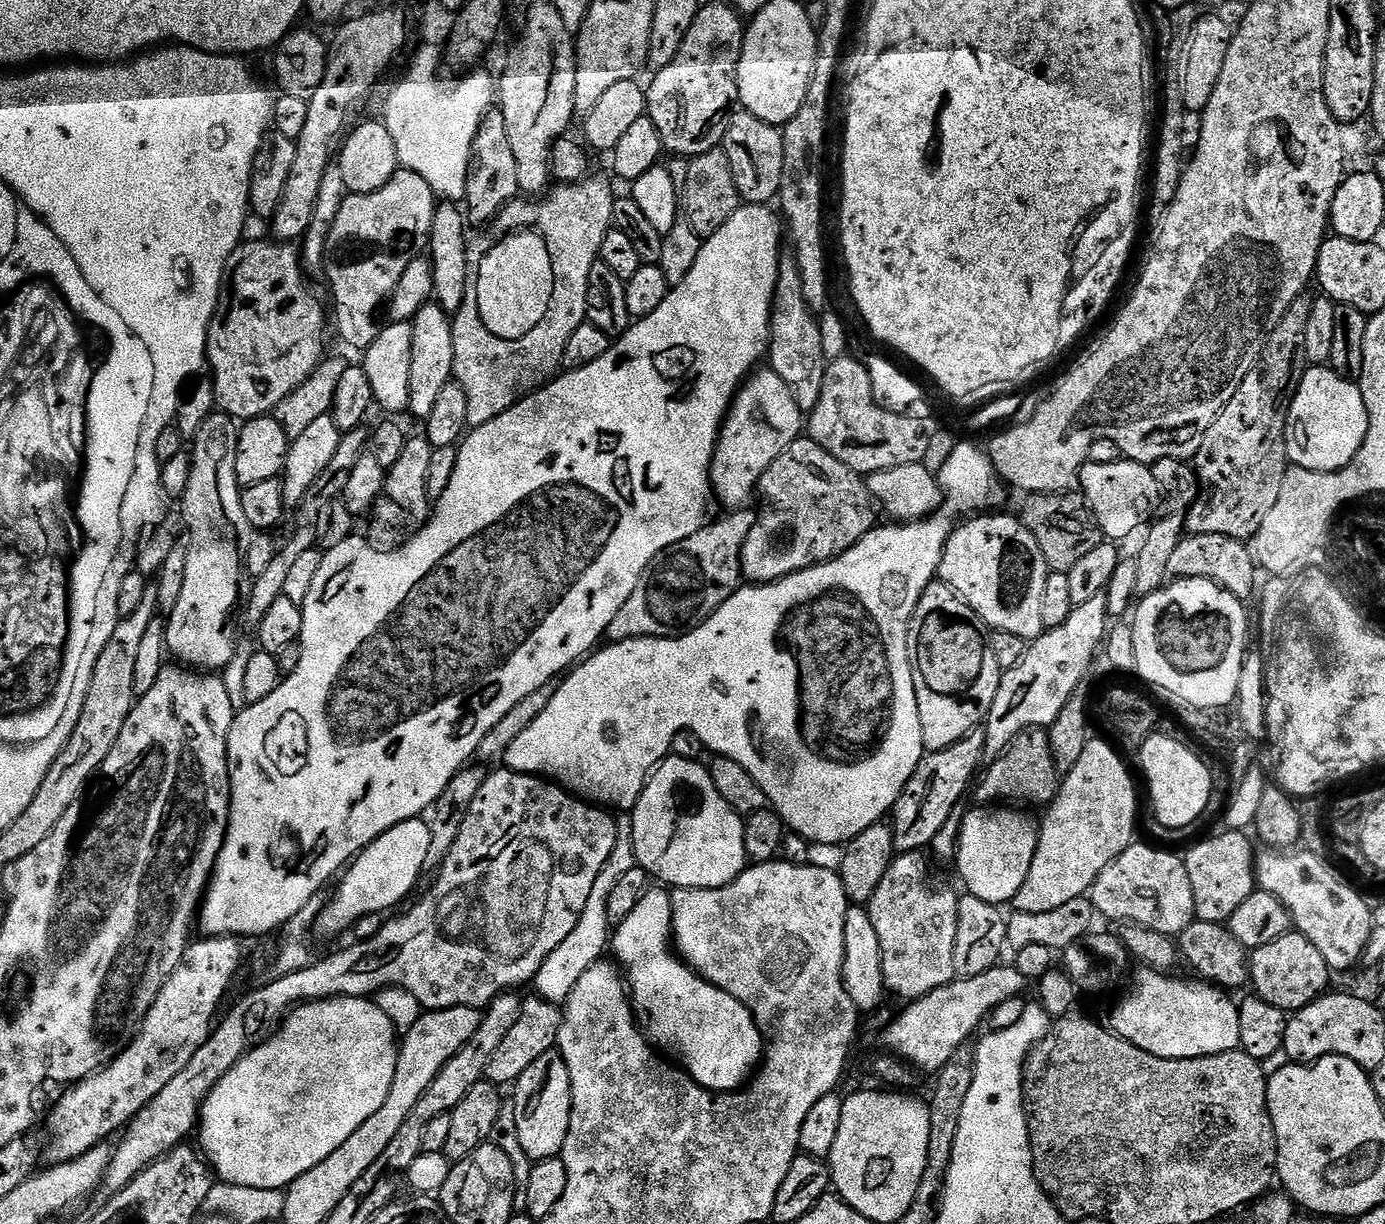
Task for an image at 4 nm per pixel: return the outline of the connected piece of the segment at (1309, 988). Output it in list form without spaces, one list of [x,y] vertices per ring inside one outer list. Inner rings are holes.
[[[1295,930],[1288,931],[1282,938],[1274,938],[1274,942],[1266,942],[1266,946],[1255,949],[1250,956],[1251,991],[1270,1002],[1270,1006],[1278,1006],[1289,1014],[1325,995],[1329,987],[1328,976],[1330,969],[1326,958],[1322,958],[1322,950],[1318,950],[1310,938]]]

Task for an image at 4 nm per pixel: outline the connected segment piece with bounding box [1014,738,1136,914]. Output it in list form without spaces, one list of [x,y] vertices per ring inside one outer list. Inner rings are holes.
[[[1089,739],[1082,758],[1063,777],[1060,791],[1052,801],[1044,816],[1044,824],[1039,825],[1040,841],[1036,853],[1024,872],[1024,881],[1014,901],[1017,912],[1026,914],[1046,914],[1046,910],[1058,910],[1066,902],[1074,902],[1087,897],[1092,883],[1127,850],[1133,843],[1136,832],[1136,788],[1132,785],[1132,776],[1120,756],[1104,740]]]

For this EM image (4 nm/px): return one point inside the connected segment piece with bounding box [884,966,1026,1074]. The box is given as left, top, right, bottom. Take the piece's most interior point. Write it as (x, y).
(932, 1029)

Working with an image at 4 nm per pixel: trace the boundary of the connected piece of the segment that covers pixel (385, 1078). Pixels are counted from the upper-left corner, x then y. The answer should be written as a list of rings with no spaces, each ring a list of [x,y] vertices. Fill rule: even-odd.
[[[333,996],[330,1000],[313,1000],[305,1002],[292,1009],[284,1018],[275,1036],[271,1036],[264,1043],[252,1048],[240,1058],[233,1068],[216,1083],[214,1090],[204,1099],[204,1105],[200,1107],[198,1117],[198,1136],[200,1132],[200,1144],[203,1155],[209,1165],[214,1169],[215,1175],[225,1184],[237,1184],[238,1186],[258,1186],[264,1190],[287,1189],[299,1176],[306,1174],[306,1170],[314,1170],[318,1162],[326,1162],[370,1114],[374,1114],[386,1102],[386,1094],[390,1094],[390,1086],[394,1082],[394,1070],[398,1059],[398,1033],[390,1018],[382,1014],[375,999],[363,996]]]

